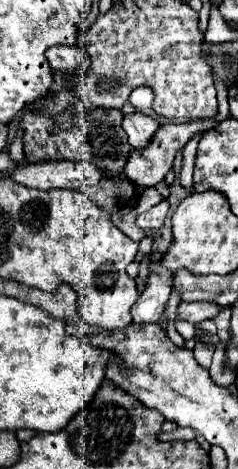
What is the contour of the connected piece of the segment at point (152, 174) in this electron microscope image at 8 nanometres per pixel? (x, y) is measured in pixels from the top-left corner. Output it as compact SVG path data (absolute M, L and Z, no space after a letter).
M194 120L188 124L184 122L160 126L156 138L152 138L152 142L144 146L144 150L132 150L124 166L124 174L132 182L140 182L142 186L158 184L170 170L176 152L186 146L192 134L212 126L214 126L212 120Z

